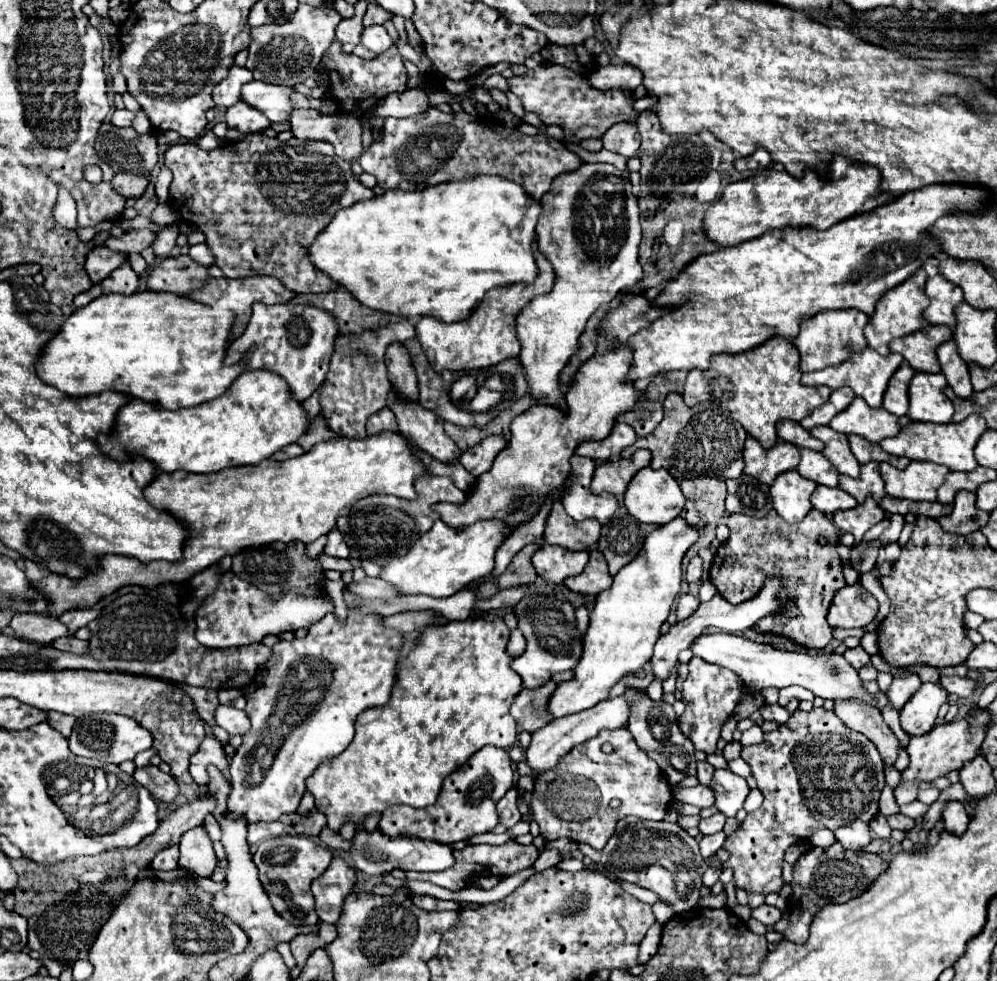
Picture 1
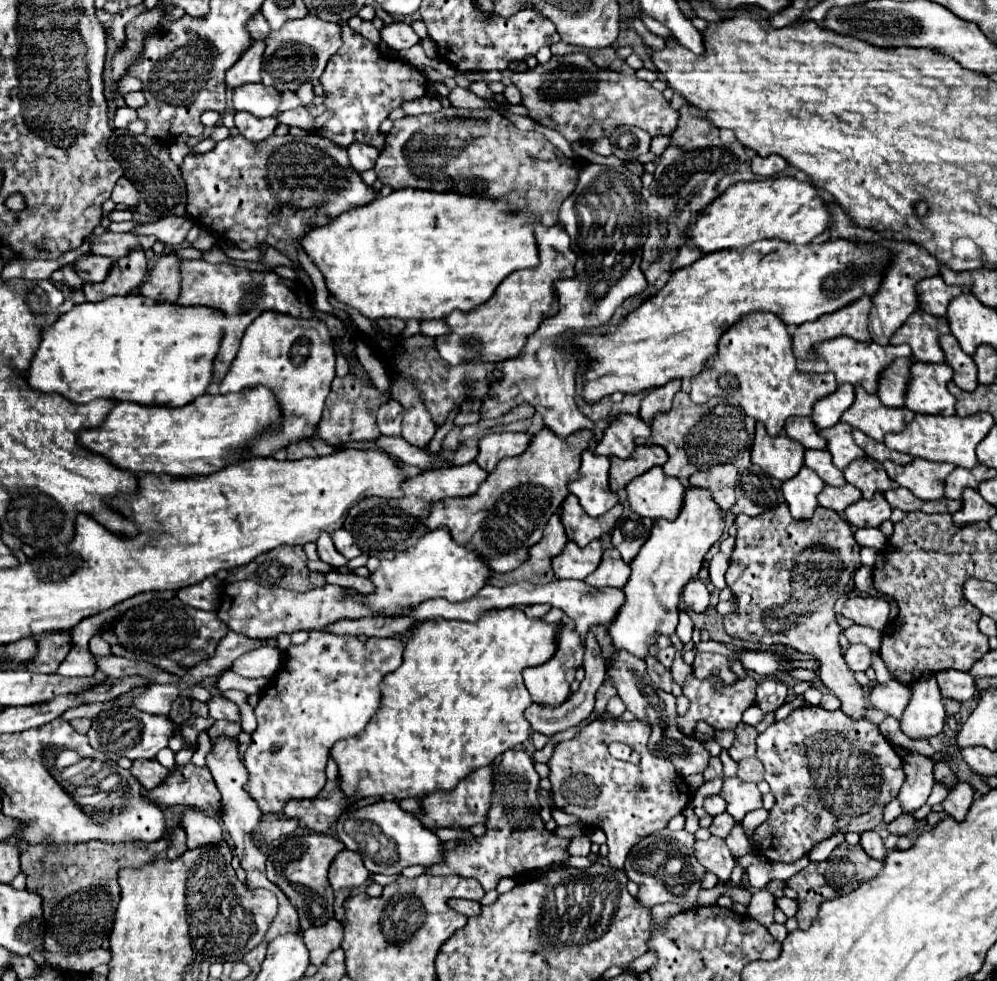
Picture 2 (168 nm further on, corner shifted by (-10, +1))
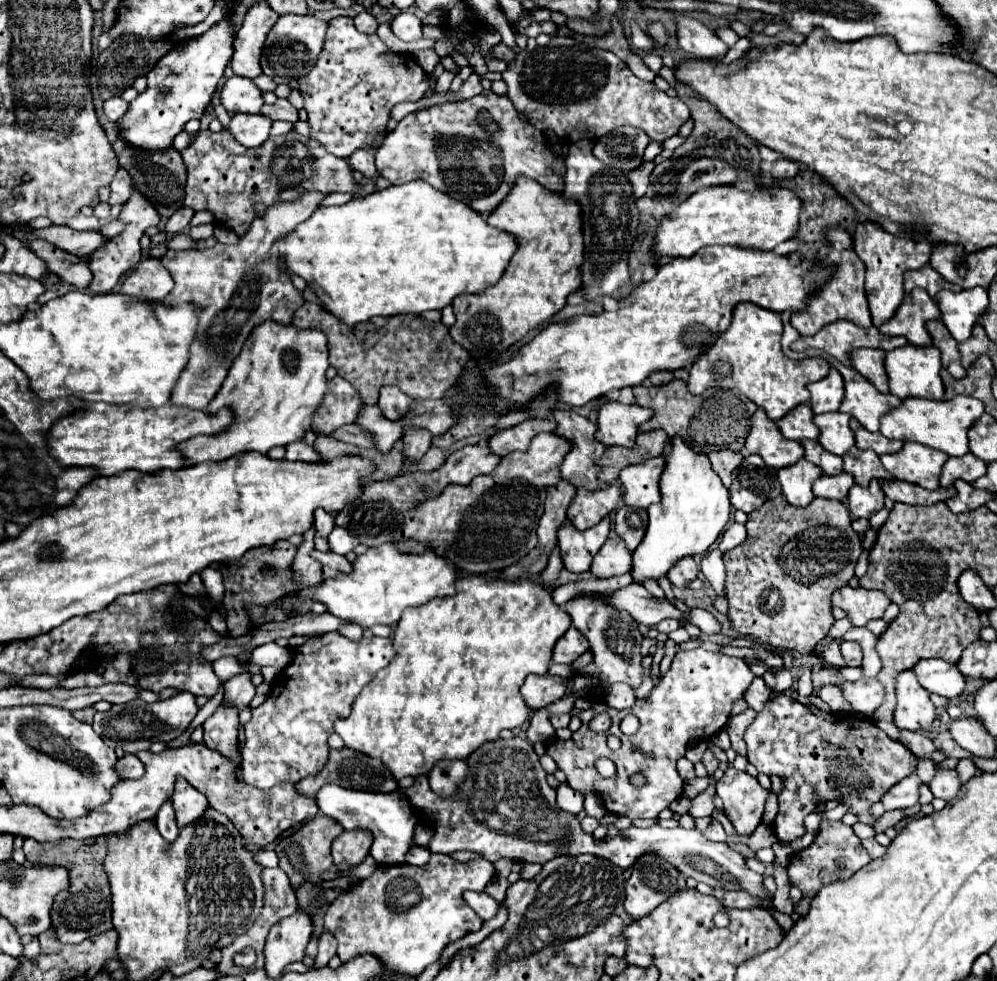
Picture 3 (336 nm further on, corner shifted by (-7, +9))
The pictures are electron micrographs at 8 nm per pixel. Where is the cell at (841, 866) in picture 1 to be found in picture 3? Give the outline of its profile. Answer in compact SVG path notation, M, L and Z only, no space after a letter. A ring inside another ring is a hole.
M821 822L821 832L819 832L817 840L809 848L797 852L787 866L789 882L803 892L803 898L795 904L795 912L799 916L805 916L809 912L811 900L817 896L817 892L823 884L851 878L869 860L871 858L869 858L869 854L865 854L861 840L853 834L853 830L849 826L845 826L841 822Z

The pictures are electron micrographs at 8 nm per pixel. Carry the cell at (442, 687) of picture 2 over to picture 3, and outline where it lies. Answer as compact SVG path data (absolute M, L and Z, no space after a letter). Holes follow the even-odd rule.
M463 576L457 580L455 596L433 598L403 612L393 630L397 658L361 690L349 718L335 722L335 732L347 748L369 758L381 758L397 782L405 776L427 774L441 760L465 760L477 746L497 740L501 730L519 728L529 718L529 708L519 688L527 674L547 672L553 646L569 626L569 614L551 600L543 586L531 580L507 582Z

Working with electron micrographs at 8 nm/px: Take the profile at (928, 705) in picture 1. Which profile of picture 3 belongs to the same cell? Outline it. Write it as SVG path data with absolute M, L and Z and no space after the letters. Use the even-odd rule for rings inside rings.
M905 670L897 676L897 708L893 722L901 730L925 730L935 720L935 706L929 692L919 686L913 670Z

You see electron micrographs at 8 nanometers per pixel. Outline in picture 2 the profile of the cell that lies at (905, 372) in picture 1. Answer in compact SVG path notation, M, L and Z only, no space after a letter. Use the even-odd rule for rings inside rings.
M894 358L880 374L876 394L884 402L884 406L902 406L904 390L910 376L908 370L910 362L912 362L910 358Z

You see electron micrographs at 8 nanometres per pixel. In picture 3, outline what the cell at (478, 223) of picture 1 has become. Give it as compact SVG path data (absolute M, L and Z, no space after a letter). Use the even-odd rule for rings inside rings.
M421 180L389 186L369 196L353 198L343 206L317 208L311 218L273 246L273 252L285 258L287 268L311 284L323 308L349 326L373 316L443 310L461 294L481 294L501 278L515 250L519 250L515 234L489 226L483 214L469 210L469 206L447 194L439 194L439 190Z

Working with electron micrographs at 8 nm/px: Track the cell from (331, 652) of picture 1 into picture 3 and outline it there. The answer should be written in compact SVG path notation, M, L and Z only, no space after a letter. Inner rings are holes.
M339 632L297 646L293 662L273 682L269 698L251 710L253 716L245 724L245 742L241 746L243 782L259 790L271 790L277 784L295 784L319 774L329 756L327 738L333 734L335 720L351 714L363 686L395 656L391 638L373 636L355 642Z

